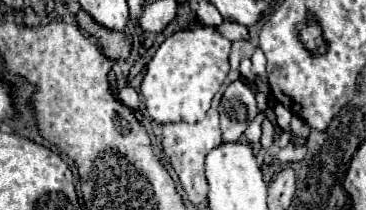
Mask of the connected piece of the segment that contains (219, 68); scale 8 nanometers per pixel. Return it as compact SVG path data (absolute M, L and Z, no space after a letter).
M197 27L191 31L177 31L167 37L149 65L141 81L141 97L147 115L157 123L185 121L197 123L205 117L211 101L229 73L231 41L219 35L213 27Z

